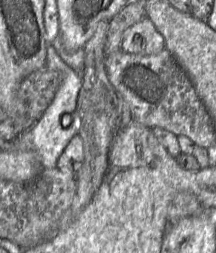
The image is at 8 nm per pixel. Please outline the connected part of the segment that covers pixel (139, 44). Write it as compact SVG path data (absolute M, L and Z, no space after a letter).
M146 16L127 31L120 44L121 51L141 56L158 54L163 49L163 36Z

